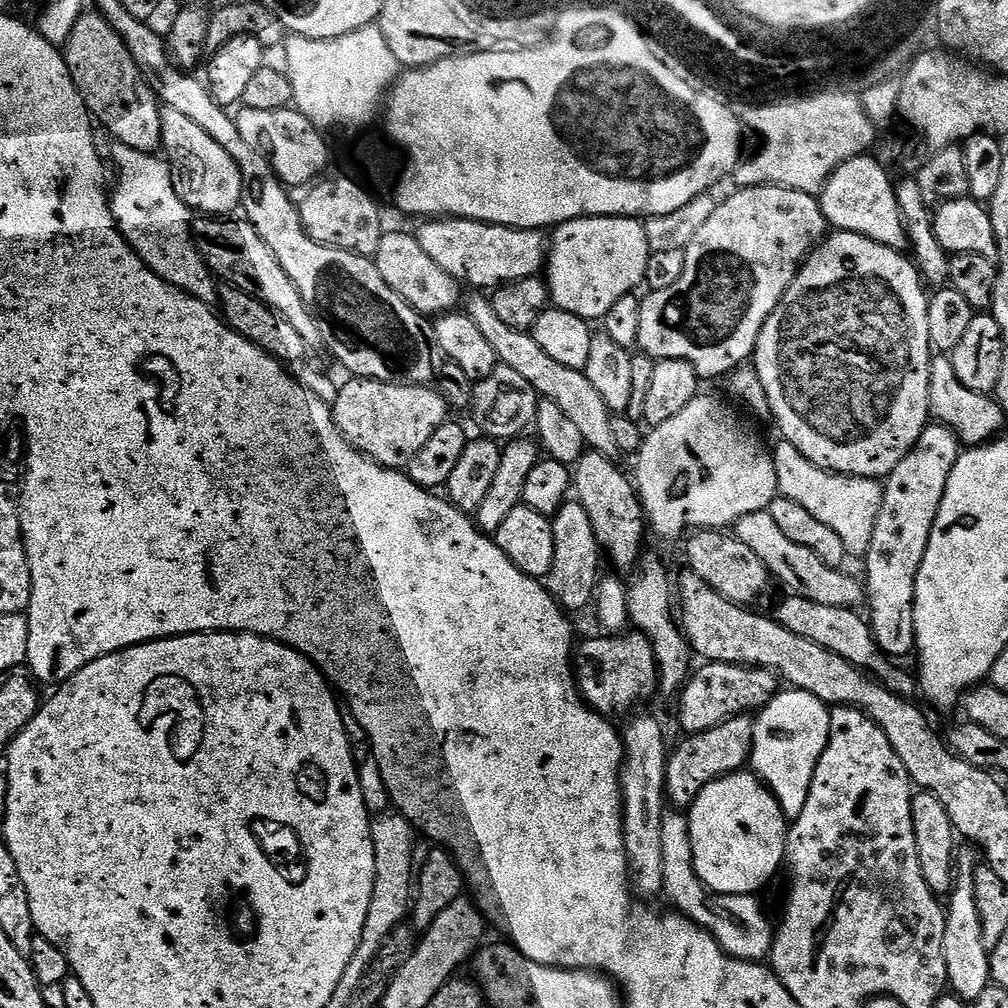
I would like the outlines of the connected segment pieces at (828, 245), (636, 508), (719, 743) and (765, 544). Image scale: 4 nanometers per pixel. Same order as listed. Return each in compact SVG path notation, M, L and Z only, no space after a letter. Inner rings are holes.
M833 231L813 251L812 255L800 265L796 271L794 282L786 290L786 294L778 302L778 306L766 318L762 330L758 334L754 367L758 378L762 378L762 386L766 390L766 398L770 398L770 410L774 424L780 427L780 436L789 440L802 455L814 466L825 468L828 472L837 472L843 476L861 476L871 480L886 478L902 458L916 445L918 438L930 423L928 403L930 402L930 372L934 353L930 342L930 322L928 321L929 293L924 293L925 285L913 261L903 251L885 244L874 242L865 236L853 232Z
M585 451L580 461L571 469L572 492L575 503L580 504L590 517L590 526L594 526L596 541L600 543L600 551L607 563L609 560L617 568L613 568L617 573L625 574L624 572L630 571L632 567L635 569L641 563L640 551L644 548L646 517L635 483L629 477L628 480L624 477L623 470L616 463L613 457L606 454Z
M745 714L735 716L702 734L685 735L680 745L671 749L666 770L666 796L677 809L692 805L710 782L721 780L732 772L739 772L749 763L754 742L753 717Z
M765 510L746 514L738 518L734 526L734 535L742 546L754 550L758 558L768 568L769 577L781 580L788 587L789 593L797 596L805 596L822 606L838 606L839 608L856 608L863 605L866 600L866 588L863 583L860 584L852 576L847 576L844 570L840 568L831 568L818 558L814 550L806 546L798 546L798 542L790 542L786 534L782 534L782 529L774 523L774 518Z

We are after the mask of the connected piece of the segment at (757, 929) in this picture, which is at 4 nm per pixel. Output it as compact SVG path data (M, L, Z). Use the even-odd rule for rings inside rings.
M680 810L669 811L662 822L662 878L663 895L668 896L672 903L669 905L709 932L729 956L735 956L738 960L760 962L771 953L774 924L773 921L772 924L768 921L763 906L756 901L757 897L721 896L709 892L708 887L698 878L692 861L688 817Z

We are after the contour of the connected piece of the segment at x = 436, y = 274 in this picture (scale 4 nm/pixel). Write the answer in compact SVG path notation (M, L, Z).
M385 231L382 242L378 242L374 263L378 274L382 274L382 282L386 282L386 286L390 286L390 290L394 290L398 298L402 298L415 312L425 318L442 316L445 312L453 311L461 303L460 281L446 274L446 270L442 270L438 262L430 259L411 231Z

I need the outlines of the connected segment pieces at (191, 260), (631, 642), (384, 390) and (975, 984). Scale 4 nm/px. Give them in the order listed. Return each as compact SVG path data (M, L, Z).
M114 140L110 144L110 156L116 164L118 178L115 188L114 186L112 188L109 208L115 218L117 228L152 272L158 274L164 281L170 282L174 287L190 293L199 301L207 304L215 303L219 295L218 282L193 240L192 212L176 194L171 165L165 159L160 160L157 155L136 151L124 143Z
M628 630L623 634L599 634L593 640L579 641L574 652L574 679L576 691L580 693L581 700L592 711L605 718L627 717L635 704L640 704L653 691L658 688L658 665L652 643L647 636L639 630Z
M352 378L349 381L349 384L344 382L339 385L338 400L330 406L334 422L340 433L363 456L370 457L384 468L407 469L410 458L414 458L414 454L418 454L418 450L422 450L422 446L426 446L426 442L430 442L434 430L438 430L438 426L442 426L449 419L450 405L433 387L387 384L377 380L362 380L359 378Z
M961 851L958 867L954 872L955 887L946 900L946 934L944 935L944 957L948 988L961 1000L975 1002L992 984L992 961L990 950L982 942L982 922L978 906L974 902L972 875L976 873L978 860L970 853Z

